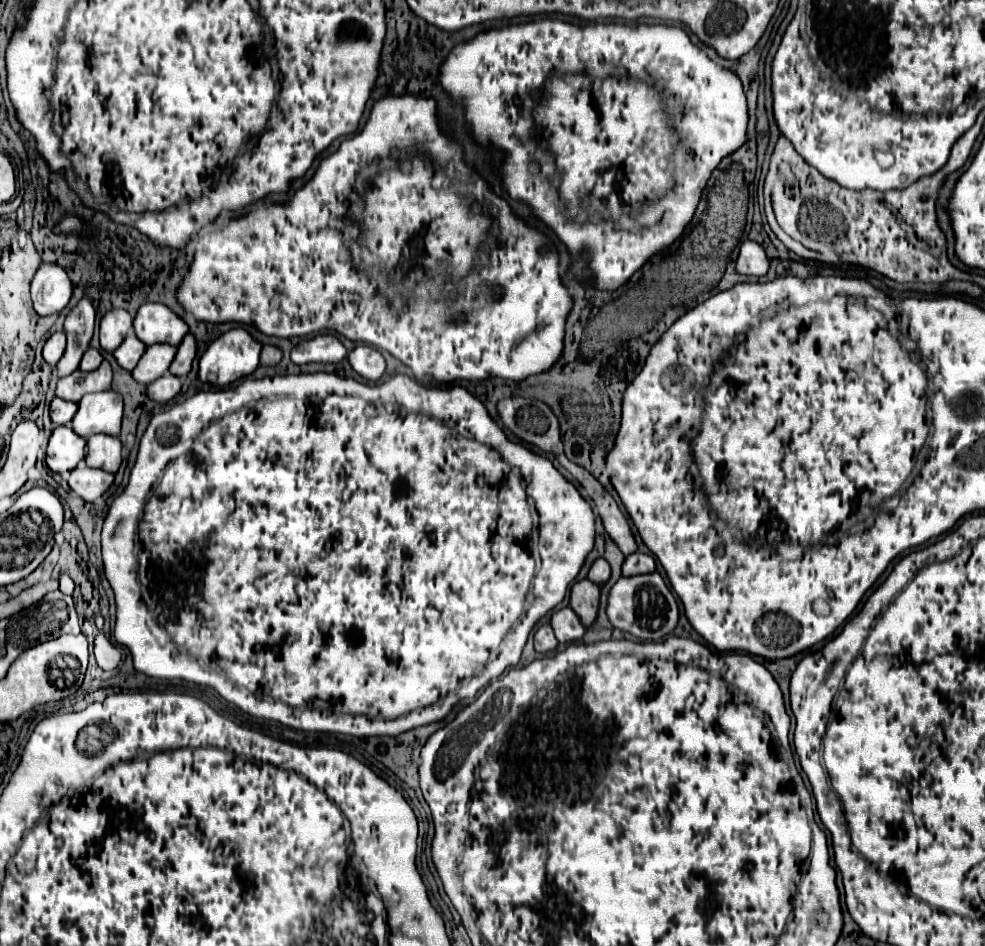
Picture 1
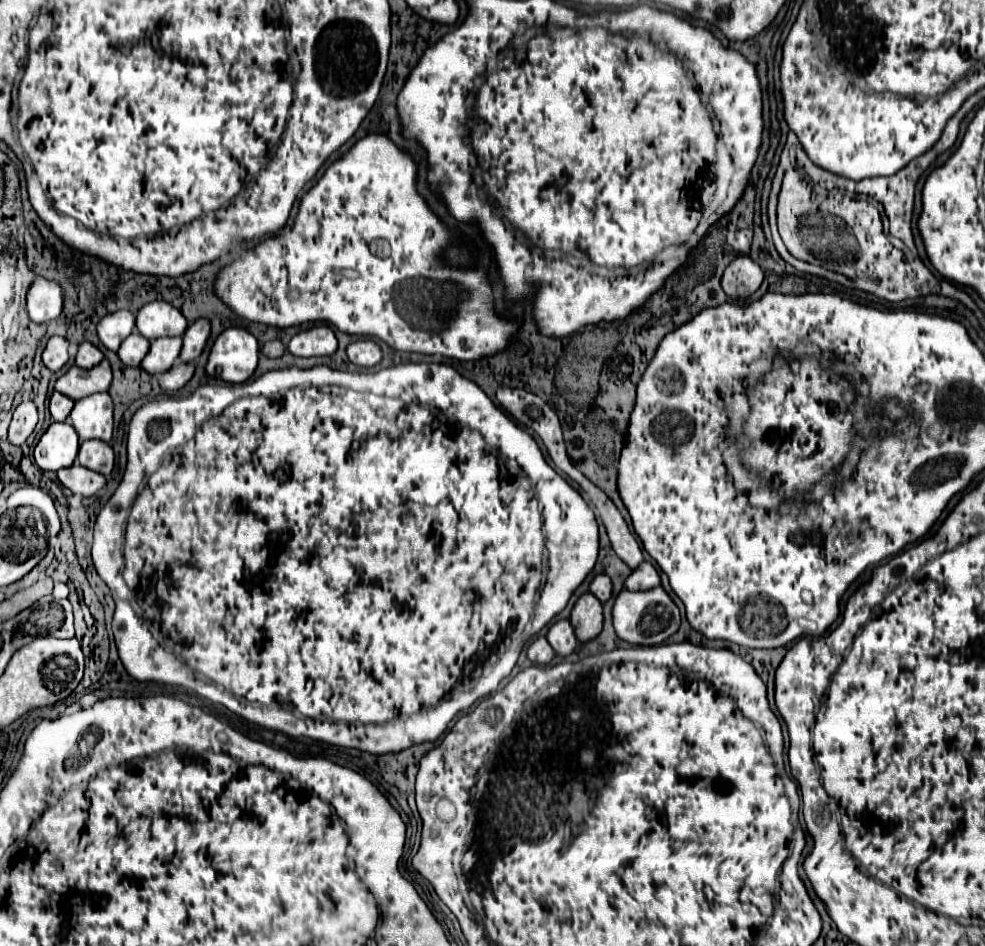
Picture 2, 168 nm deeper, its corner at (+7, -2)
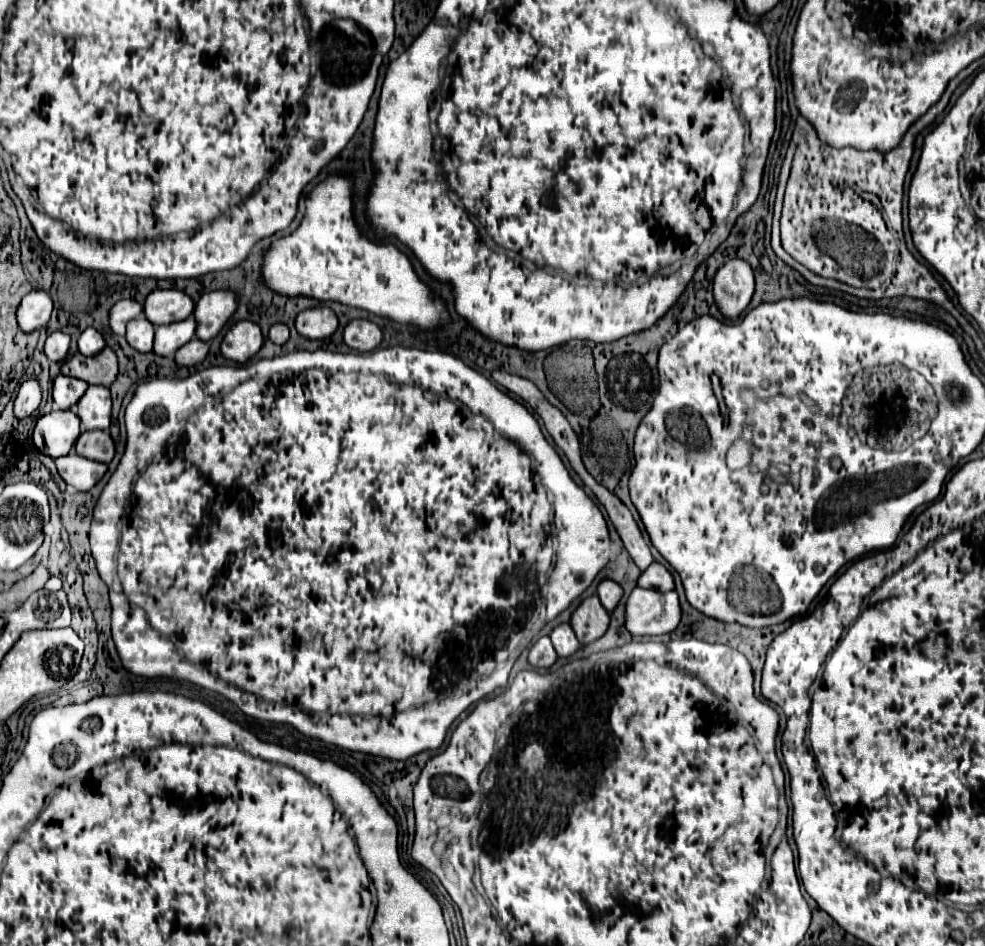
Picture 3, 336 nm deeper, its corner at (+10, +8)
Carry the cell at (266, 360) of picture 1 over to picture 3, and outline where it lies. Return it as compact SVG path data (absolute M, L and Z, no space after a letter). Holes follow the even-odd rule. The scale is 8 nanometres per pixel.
M282 322L274 324L274 326L270 328L270 332L268 332L268 338L270 338L274 344L284 344L284 342L288 340L288 336L290 336L288 326L286 326L286 324L282 324Z

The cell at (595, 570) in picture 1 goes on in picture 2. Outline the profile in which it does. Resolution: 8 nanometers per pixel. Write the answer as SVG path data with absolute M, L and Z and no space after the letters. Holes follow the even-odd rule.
M597 574L593 578L593 582L589 584L589 592L593 592L593 596L597 596L601 602L609 600L611 596L611 580L607 574Z

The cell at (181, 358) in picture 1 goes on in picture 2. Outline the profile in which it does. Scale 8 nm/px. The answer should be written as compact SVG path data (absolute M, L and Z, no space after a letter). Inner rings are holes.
M197 320L185 330L183 348L181 348L181 354L179 354L181 362L193 362L195 358L199 358L199 354L203 352L205 344L207 344L209 330L211 330L211 326L209 326L207 320Z

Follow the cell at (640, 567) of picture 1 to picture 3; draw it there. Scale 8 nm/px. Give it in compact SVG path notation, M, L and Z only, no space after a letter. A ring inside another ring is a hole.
M654 562L646 572L642 572L642 576L638 580L638 586L640 588L650 588L650 590L656 590L656 592L674 590L672 574L660 562Z

